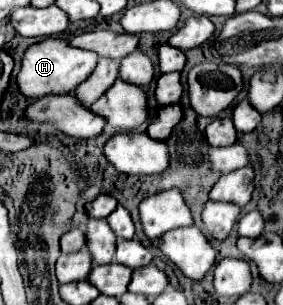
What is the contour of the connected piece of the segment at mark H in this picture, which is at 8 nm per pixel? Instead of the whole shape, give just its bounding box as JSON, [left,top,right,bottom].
[16,40,98,98]

